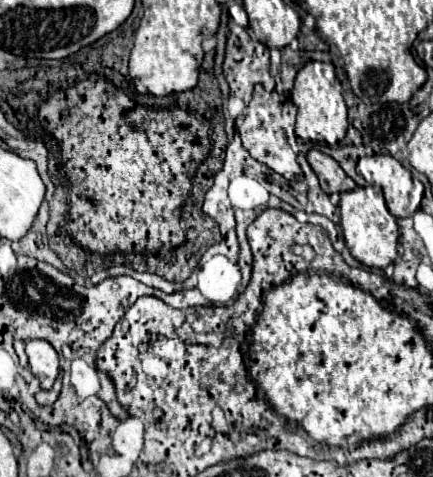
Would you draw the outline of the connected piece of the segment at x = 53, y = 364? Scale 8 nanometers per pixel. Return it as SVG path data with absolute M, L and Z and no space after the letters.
M30 339L26 343L26 355L30 359L30 371L40 381L42 389L50 389L60 373L58 353L44 339Z

